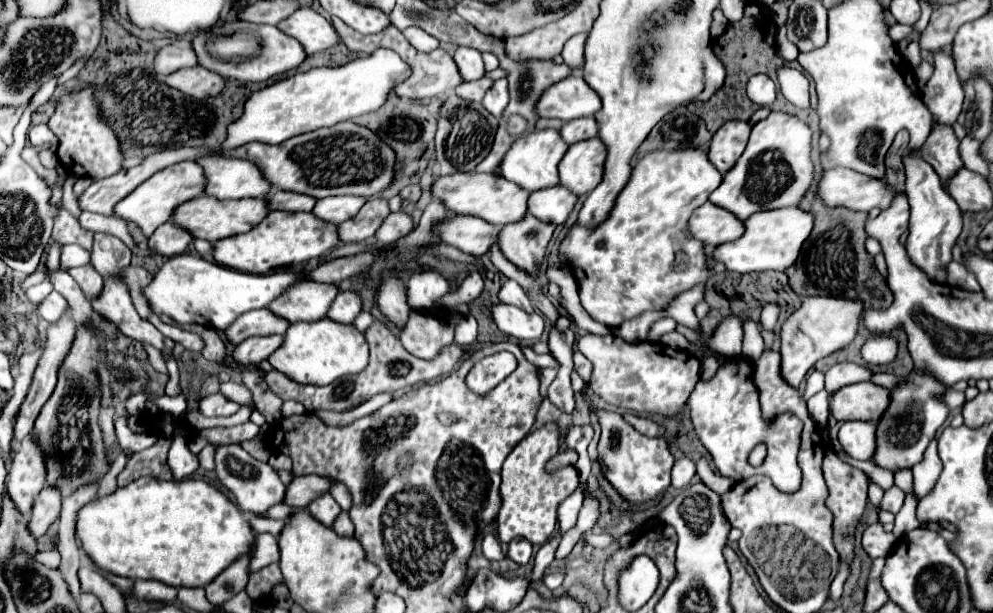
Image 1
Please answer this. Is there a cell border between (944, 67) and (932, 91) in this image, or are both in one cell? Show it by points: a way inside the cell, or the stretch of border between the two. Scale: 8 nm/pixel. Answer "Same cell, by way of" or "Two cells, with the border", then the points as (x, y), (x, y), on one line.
Same cell, by way of (938, 79)

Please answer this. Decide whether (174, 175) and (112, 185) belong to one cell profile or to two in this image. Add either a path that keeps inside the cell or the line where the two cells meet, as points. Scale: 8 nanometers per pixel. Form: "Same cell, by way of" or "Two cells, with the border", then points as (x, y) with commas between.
Two cells, with the border (114, 215), (114, 207), (117, 205), (117, 202), (125, 199), (125, 196), (128, 196), (139, 184), (148, 180), (153, 174), (182, 161), (194, 161)

